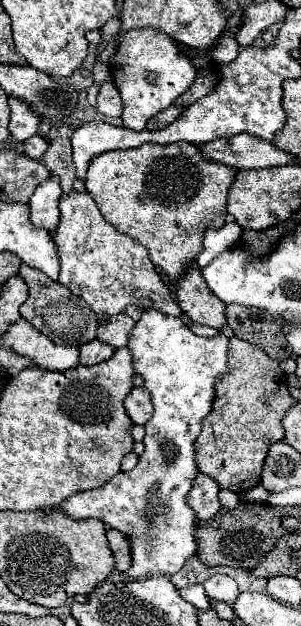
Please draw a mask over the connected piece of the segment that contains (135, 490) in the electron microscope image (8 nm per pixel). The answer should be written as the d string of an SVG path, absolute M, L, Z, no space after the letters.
M143 311L141 319L135 323L129 335L127 347L133 355L135 373L139 373L145 379L145 387L151 393L151 401L155 407L151 419L145 423L145 439L143 439L145 451L137 467L133 467L131 471L117 473L111 481L107 481L99 489L71 495L57 509L77 521L91 519L91 517L101 519L107 527L119 529L123 535L127 535L131 541L131 549L133 549L131 551L133 565L127 571L131 579L143 579L143 577L153 577L153 575L171 577L185 565L185 561L197 549L195 537L193 537L195 513L191 511L191 507L187 507L185 495L191 489L193 477L197 475L193 443L201 433L203 417L211 411L211 403L215 395L215 389L213 389L215 377L227 371L227 337L225 335L199 337L179 317L171 317L171 315L167 317L159 311Z

